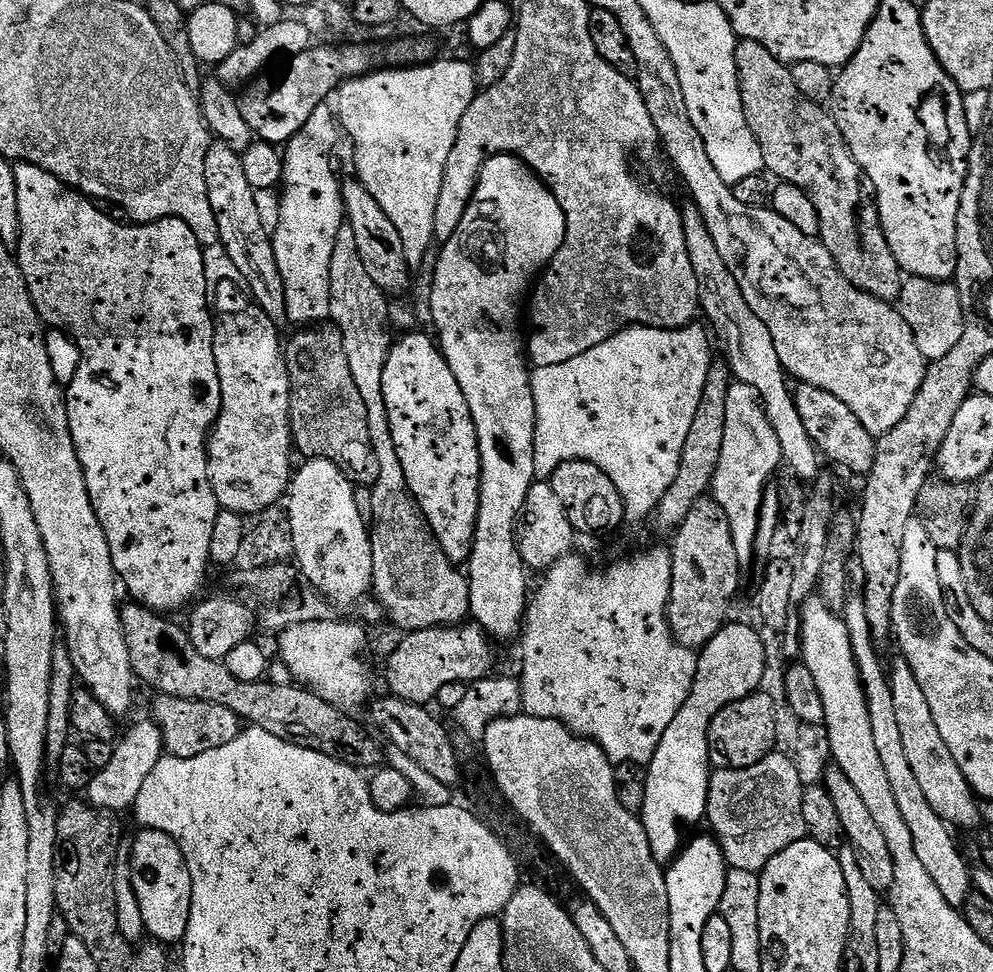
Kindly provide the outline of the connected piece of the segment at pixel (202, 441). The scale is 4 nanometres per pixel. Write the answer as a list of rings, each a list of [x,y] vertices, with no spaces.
[[[33,164],[15,165],[14,186],[18,186],[20,219],[18,263],[22,270],[22,278],[26,278],[30,298],[45,325],[52,327],[53,324],[54,327],[69,332],[80,347],[80,365],[77,366],[72,381],[66,384],[70,434],[74,438],[74,450],[78,454],[78,462],[86,478],[86,490],[90,494],[94,514],[98,514],[98,522],[110,546],[112,565],[119,583],[123,587],[124,584],[128,587],[128,592],[132,595],[129,597],[135,603],[151,608],[154,612],[172,614],[175,608],[188,603],[191,605],[197,599],[196,591],[203,586],[204,575],[207,574],[208,568],[210,569],[208,555],[210,537],[214,535],[214,522],[222,510],[210,486],[208,473],[208,437],[216,425],[216,419],[220,417],[222,394],[218,366],[214,362],[214,334],[217,321],[214,316],[212,320],[212,312],[208,309],[210,289],[206,282],[204,248],[198,242],[198,238],[194,238],[194,230],[190,230],[190,226],[186,226],[186,222],[181,220],[158,220],[155,224],[114,221],[105,209],[103,212],[102,209],[95,208],[100,206],[93,203],[83,192],[69,188],[58,178],[54,178],[54,174]]]

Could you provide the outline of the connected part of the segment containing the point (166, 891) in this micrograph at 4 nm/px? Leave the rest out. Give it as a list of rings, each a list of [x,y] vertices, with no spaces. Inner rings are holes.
[[[140,828],[130,841],[132,850],[132,885],[138,894],[138,906],[142,906],[144,931],[153,941],[165,946],[179,945],[190,922],[192,879],[186,866],[186,858],[174,838],[162,830]]]

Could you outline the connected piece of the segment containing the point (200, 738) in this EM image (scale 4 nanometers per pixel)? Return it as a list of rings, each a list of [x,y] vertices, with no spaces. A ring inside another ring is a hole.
[[[157,695],[152,704],[151,715],[156,725],[162,730],[164,750],[167,755],[178,758],[198,758],[198,754],[206,754],[210,750],[218,750],[218,746],[226,746],[226,742],[234,742],[242,731],[241,716],[226,706],[218,706],[218,702],[205,700],[179,700],[173,696]]]

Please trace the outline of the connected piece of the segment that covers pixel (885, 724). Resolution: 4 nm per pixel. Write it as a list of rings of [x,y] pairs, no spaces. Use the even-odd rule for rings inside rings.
[[[849,595],[842,613],[846,622],[846,630],[850,630],[850,646],[854,646],[854,662],[858,662],[858,674],[862,678],[864,693],[870,706],[870,726],[874,729],[874,742],[878,745],[878,754],[882,757],[882,766],[886,766],[886,774],[890,786],[894,790],[894,799],[898,801],[898,810],[902,810],[902,818],[906,818],[906,826],[914,838],[914,850],[922,866],[930,873],[930,878],[938,882],[938,890],[942,890],[942,898],[950,902],[950,906],[963,909],[968,900],[968,891],[974,888],[974,876],[968,872],[968,864],[956,845],[953,829],[936,813],[934,806],[926,798],[922,786],[918,783],[914,770],[906,758],[905,743],[898,726],[898,717],[894,710],[894,694],[890,690],[890,674],[886,666],[880,662],[881,651],[876,647],[870,634],[870,622],[866,619],[866,604],[863,595]]]

